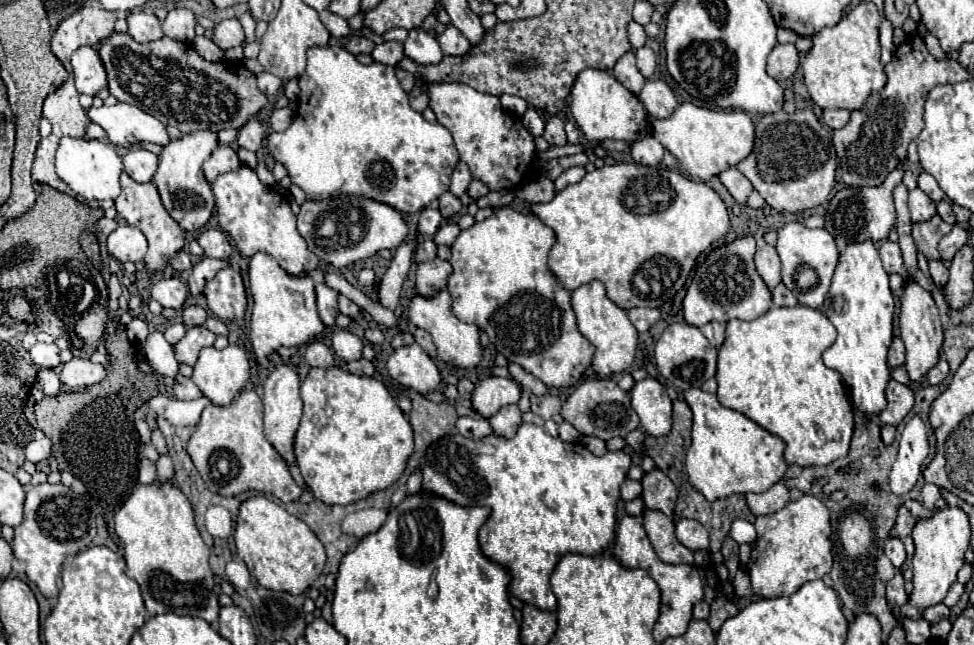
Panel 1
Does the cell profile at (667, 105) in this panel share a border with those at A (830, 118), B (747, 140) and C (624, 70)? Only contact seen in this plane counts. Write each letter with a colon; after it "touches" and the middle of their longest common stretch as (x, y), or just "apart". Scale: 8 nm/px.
A: apart
B: touches (670, 115)
C: touches (642, 87)

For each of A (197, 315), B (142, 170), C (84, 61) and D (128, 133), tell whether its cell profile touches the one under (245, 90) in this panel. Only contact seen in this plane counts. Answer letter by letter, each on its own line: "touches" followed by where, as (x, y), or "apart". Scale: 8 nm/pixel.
A: apart
B: apart
C: touches (103, 65)
D: touches (144, 110)

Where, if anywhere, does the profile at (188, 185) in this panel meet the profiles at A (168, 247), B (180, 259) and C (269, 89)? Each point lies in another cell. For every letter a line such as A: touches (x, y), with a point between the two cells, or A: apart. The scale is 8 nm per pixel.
A: touches (166, 209)
B: apart
C: apart

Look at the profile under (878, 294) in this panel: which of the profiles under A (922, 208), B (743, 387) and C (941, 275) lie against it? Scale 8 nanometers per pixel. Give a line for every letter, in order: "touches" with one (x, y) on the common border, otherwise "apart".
A: apart
B: touches (833, 368)
C: apart

